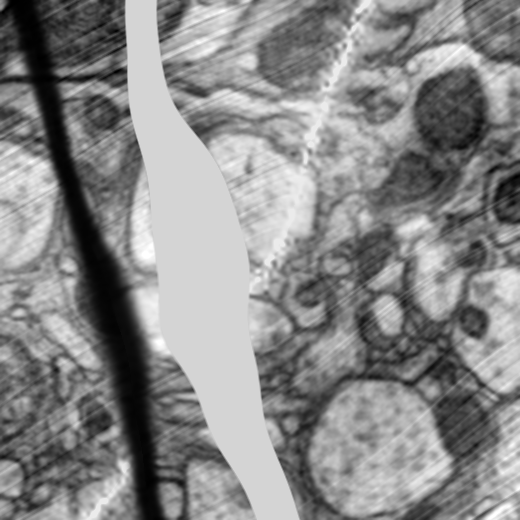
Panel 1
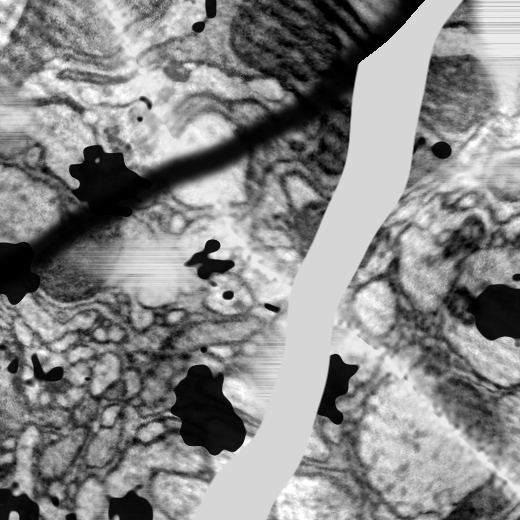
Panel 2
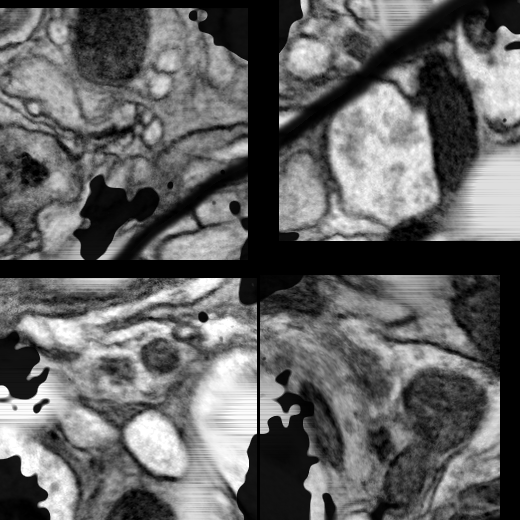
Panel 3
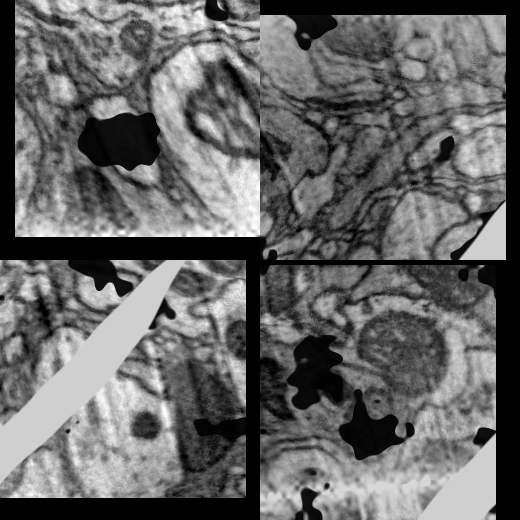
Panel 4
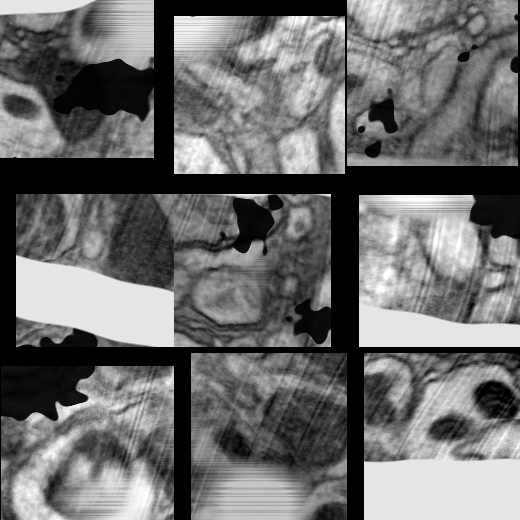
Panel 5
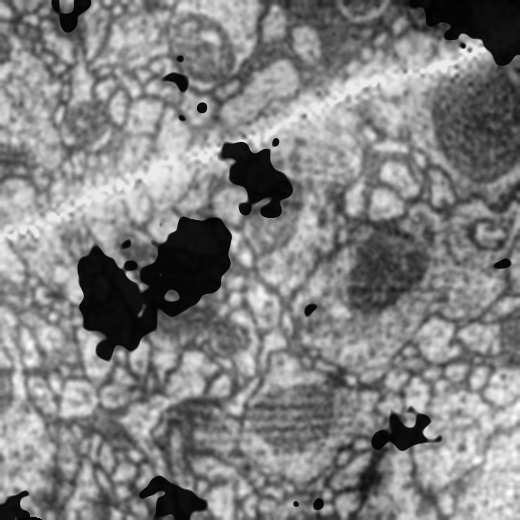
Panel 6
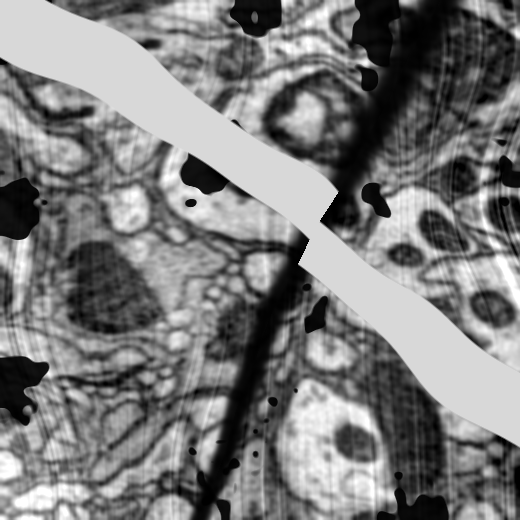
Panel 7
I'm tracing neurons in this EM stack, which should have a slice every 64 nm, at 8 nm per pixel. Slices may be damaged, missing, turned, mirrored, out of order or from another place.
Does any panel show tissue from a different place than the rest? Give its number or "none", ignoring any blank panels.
6

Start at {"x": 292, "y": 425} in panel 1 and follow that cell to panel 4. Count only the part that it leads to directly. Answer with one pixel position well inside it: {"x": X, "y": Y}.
{"x": 13, "y": 350}

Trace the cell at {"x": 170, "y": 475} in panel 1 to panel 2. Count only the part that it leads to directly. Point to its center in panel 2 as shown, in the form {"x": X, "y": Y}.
{"x": 173, "y": 425}

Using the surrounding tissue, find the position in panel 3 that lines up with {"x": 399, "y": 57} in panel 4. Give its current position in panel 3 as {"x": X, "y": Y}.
{"x": 147, "y": 70}

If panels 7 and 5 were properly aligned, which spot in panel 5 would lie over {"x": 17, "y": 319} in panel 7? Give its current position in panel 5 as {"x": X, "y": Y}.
{"x": 68, "y": 258}

